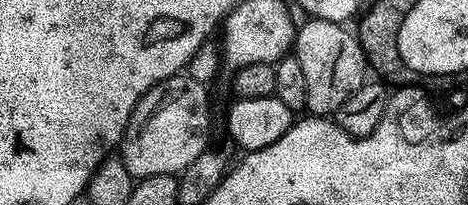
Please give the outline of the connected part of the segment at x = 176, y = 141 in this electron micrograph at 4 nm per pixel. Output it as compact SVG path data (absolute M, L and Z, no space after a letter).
M189 74L170 76L157 86L153 86L135 104L133 114L127 123L121 145L121 158L129 174L144 180L157 174L175 176L181 174L212 143L211 140L211 100L207 97L208 85L197 82Z

